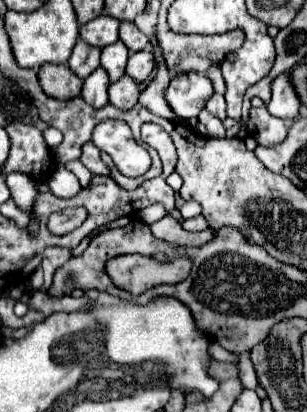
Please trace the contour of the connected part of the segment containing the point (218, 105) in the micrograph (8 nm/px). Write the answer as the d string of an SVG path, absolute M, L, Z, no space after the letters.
M213 94L209 100L207 100L207 106L205 106L211 114L215 114L217 118L227 118L227 114L225 114L225 98L221 96L221 94Z

